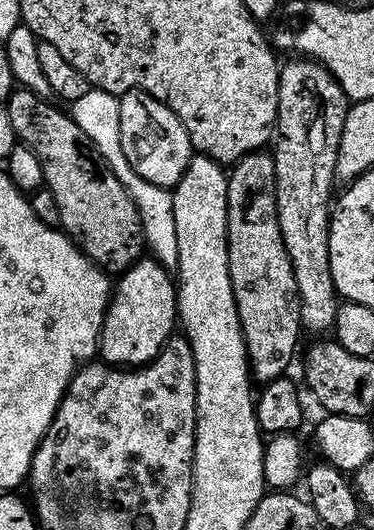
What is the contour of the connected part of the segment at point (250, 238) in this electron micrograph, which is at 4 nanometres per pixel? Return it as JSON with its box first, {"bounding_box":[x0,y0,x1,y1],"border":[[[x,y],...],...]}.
{"bounding_box":[227,149,295,384],"border":[[[260,149],[246,155],[230,168],[227,176],[227,252],[229,253],[229,277],[233,285],[233,297],[237,301],[237,313],[247,346],[247,362],[254,378],[260,384],[280,378],[295,351],[295,335],[291,332],[291,319],[283,315],[279,306],[283,294],[295,291],[295,278],[291,258],[287,256],[281,241],[281,229],[277,225],[275,204],[275,161],[266,150]]]}

